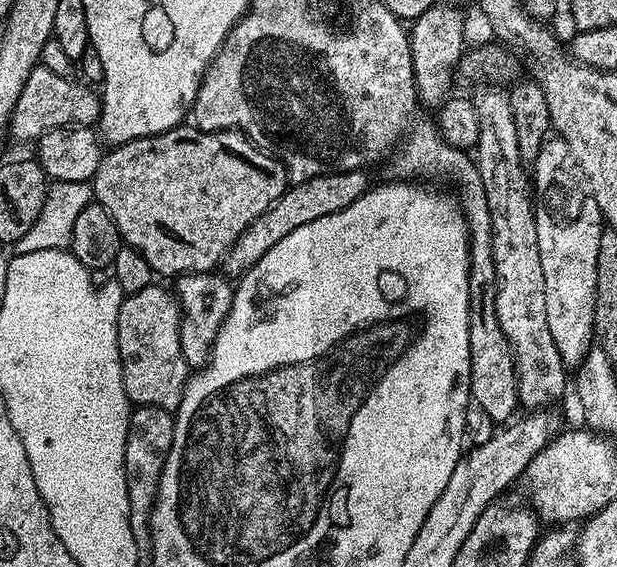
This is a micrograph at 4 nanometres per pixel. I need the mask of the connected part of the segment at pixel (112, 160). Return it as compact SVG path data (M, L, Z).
M182 123L176 129L166 133L157 133L153 137L140 137L127 142L125 145L110 148L102 156L91 186L92 196L95 198L96 204L101 205L109 212L122 242L128 248L139 251L146 263L153 268L154 274L161 276L162 273L165 277L176 279L182 273L208 273L216 270L222 264L223 258L229 250L232 249L233 244L239 239L239 235L243 235L243 231L247 231L247 227L251 223L255 223L255 219L259 219L259 215L263 215L263 211L271 208L275 199L284 195L287 188L287 178L284 165L273 154L266 153L264 149L253 144L245 134L238 133L235 129L224 129L218 133L205 133L201 129L194 129L192 124Z

